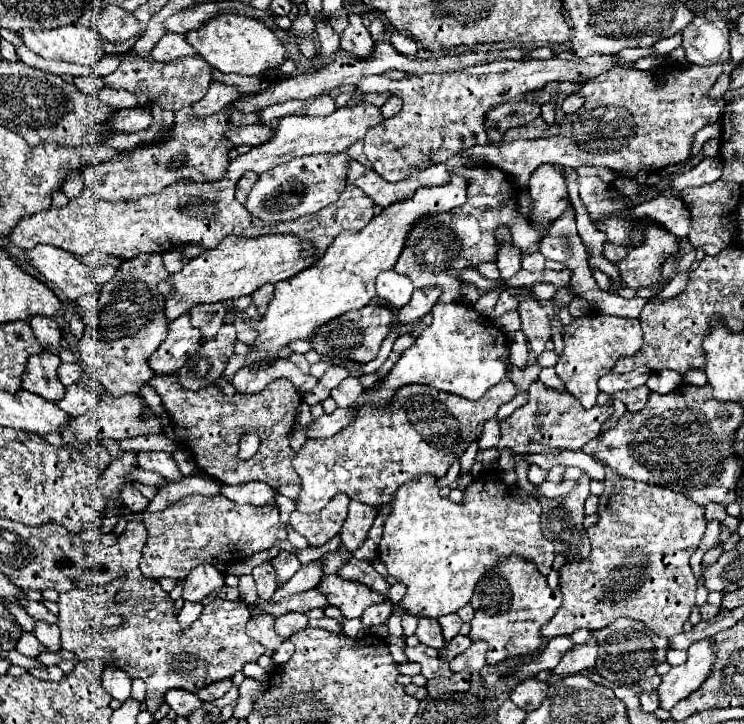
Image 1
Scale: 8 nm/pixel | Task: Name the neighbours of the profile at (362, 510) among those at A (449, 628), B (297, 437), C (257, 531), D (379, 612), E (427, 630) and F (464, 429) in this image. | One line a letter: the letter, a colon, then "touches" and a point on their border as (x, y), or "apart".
A: apart
B: apart
C: apart
D: apart
E: apart
F: touches (364, 502)

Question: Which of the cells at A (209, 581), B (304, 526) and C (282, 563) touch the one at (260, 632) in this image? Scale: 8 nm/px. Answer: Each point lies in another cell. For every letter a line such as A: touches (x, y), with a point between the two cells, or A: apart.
A: apart
B: apart
C: apart

